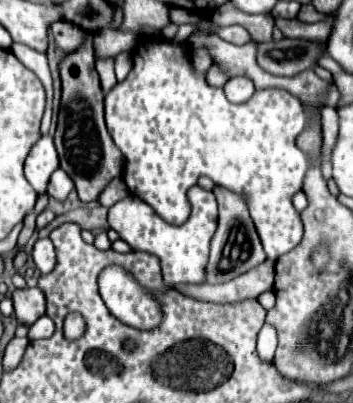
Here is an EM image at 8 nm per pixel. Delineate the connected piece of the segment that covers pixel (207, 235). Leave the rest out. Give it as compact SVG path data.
M194 186L190 192L192 214L182 226L174 226L164 222L144 200L136 196L126 196L118 204L108 210L108 224L112 230L120 234L124 242L130 244L132 250L144 250L160 258L164 288L172 290L180 284L206 284L206 264L210 254L210 240L216 230L216 198L212 192Z

